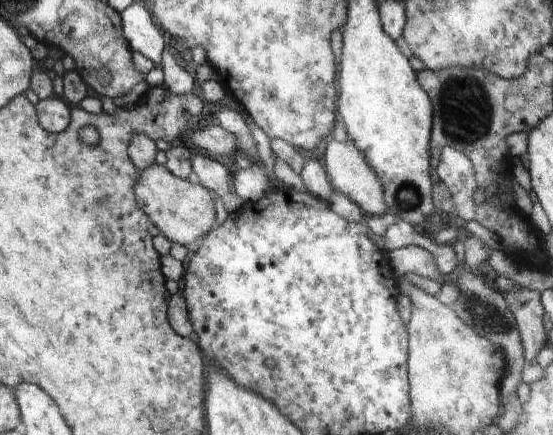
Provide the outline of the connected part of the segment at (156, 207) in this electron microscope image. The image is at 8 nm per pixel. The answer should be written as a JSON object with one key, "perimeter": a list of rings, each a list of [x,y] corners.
{"perimeter":[[[154,163],[145,171],[138,172],[135,195],[137,205],[171,243],[194,247],[214,224],[214,194],[201,184],[192,184],[188,179],[174,176],[162,165]]]}

